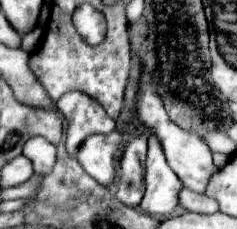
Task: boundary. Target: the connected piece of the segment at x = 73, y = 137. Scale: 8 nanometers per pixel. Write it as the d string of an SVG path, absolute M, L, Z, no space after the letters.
M68 91L68 95L62 95L58 109L64 113L68 121L66 149L70 155L76 153L78 145L88 135L92 133L108 135L116 127L116 121L106 115L104 107L100 107L100 103L96 103L94 99L80 91Z

